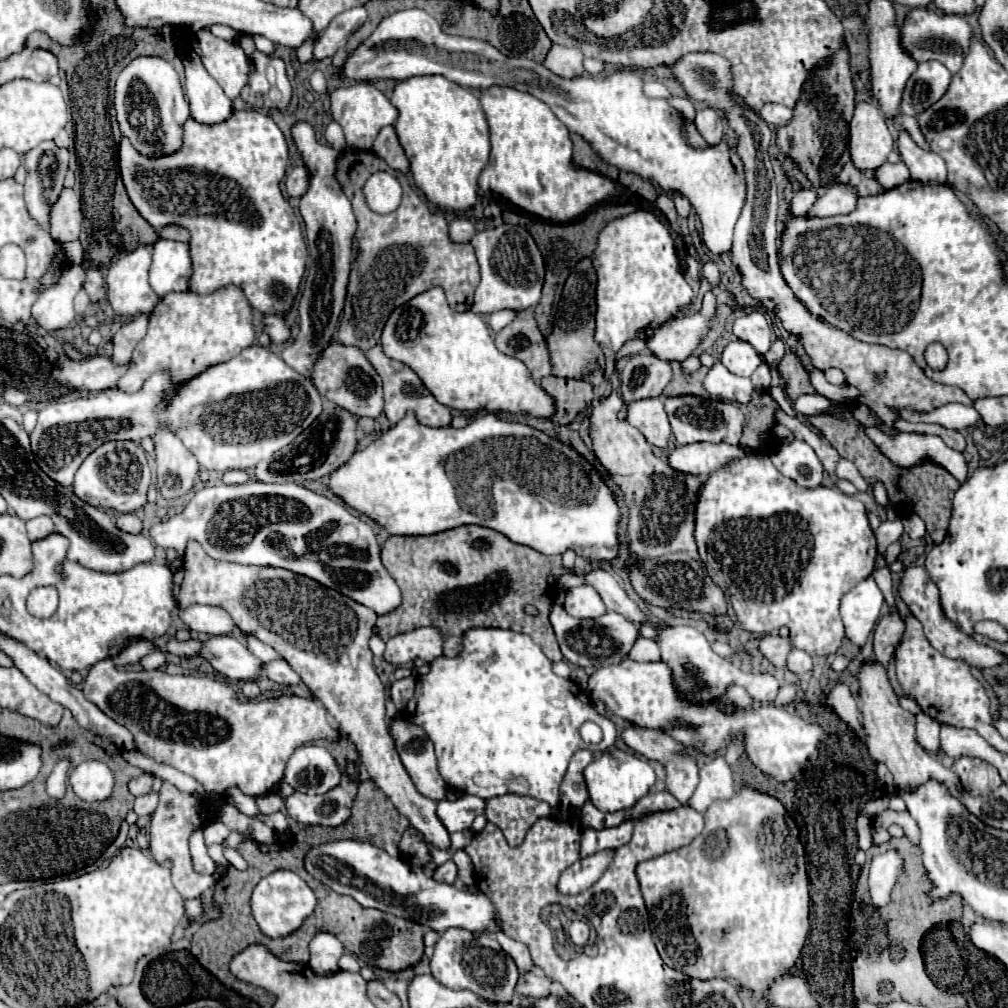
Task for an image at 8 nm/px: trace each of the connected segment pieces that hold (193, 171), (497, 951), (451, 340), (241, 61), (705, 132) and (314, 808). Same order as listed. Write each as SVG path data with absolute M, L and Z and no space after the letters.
M236 110L220 124L198 124L192 118L184 124L184 146L176 154L146 158L138 154L124 138L120 144L120 176L128 196L140 216L154 228L178 224L190 230L192 276L188 290L212 294L228 284L244 292L254 310L286 316L306 268L306 244L300 220L282 196L280 180L288 166L288 144L276 122L258 110Z
M446 930L436 942L434 956L430 960L432 976L446 988L466 988L494 1002L510 1002L514 998L514 986L518 970L514 960L500 948L492 934L472 934L468 930Z
M440 286L418 294L390 314L382 330L382 348L388 358L410 366L432 396L448 408L532 414L538 418L554 414L554 400L534 380L530 384L530 370L520 360L498 352L478 314L450 310Z
M198 32L194 50L202 58L208 74L212 74L228 98L234 100L246 84L250 70L250 60L242 48L236 42L226 42L210 32Z
M706 108L706 110L696 112L694 124L696 124L696 130L700 132L700 136L708 144L718 144L722 140L724 124L722 124L722 118L712 108Z
M342 782L322 796L308 796L294 792L286 798L288 816L306 826L330 826L338 828L348 822L352 814L352 802L356 796L356 784Z

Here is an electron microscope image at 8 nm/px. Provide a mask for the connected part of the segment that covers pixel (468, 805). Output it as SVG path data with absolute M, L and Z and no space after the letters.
M464 794L462 798L450 802L450 800L440 800L436 814L440 822L446 826L448 832L460 832L468 830L474 816L484 812L484 800L478 796Z

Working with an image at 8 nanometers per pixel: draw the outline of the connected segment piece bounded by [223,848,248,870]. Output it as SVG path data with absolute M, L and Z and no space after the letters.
M224 848L223 852L229 863L238 870L245 870L248 867L246 860L244 860L236 849Z

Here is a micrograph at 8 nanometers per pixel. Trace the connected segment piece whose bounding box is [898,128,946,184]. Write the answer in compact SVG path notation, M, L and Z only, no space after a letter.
M898 130L898 152L902 162L908 166L912 180L930 182L930 184L946 184L946 162L934 154L926 152L910 138L906 130Z

